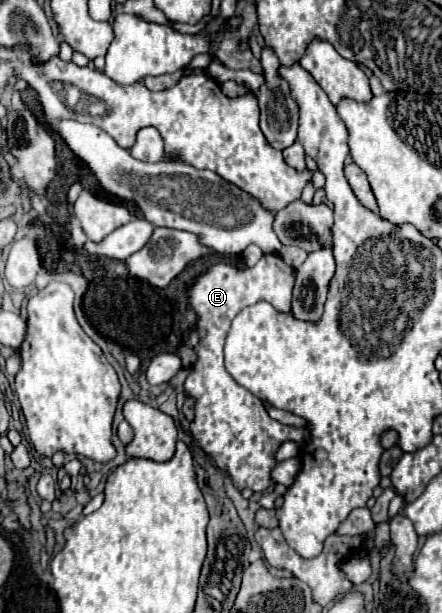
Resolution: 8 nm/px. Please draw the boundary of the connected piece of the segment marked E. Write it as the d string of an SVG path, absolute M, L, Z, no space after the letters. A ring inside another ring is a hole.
M270 253L248 269L238 269L230 263L216 263L196 275L192 285L186 289L188 303L198 315L198 329L204 329L204 339L196 345L196 363L184 383L186 395L196 399L196 419L190 425L196 443L214 459L220 469L226 469L234 485L242 489L252 489L262 493L272 485L270 471L276 465L274 453L286 441L294 441L299 446L310 439L308 427L282 425L272 419L264 403L252 395L248 389L240 387L230 373L224 369L224 337L230 329L232 319L254 301L268 301L278 313L290 311L292 287L296 279L296 269L286 265L280 255Z

